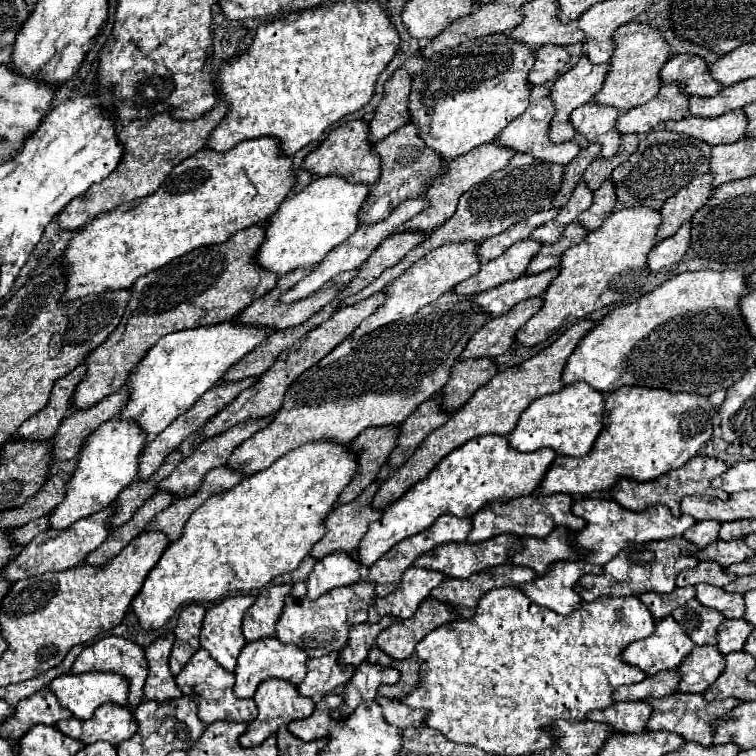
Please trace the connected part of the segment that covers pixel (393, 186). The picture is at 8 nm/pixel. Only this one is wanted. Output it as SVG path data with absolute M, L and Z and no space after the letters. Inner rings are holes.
M408 122L400 130L396 130L396 132L388 134L386 138L382 138L382 142L374 142L374 150L382 158L382 176L380 176L378 184L374 186L374 190L372 190L372 196L374 198L390 196L390 208L396 208L400 202L404 202L408 198L422 196L428 182L432 184L444 168L442 156L434 154L434 150L428 148L418 134L420 134L418 126L414 122ZM430 162L432 162L432 166L430 166ZM412 178L414 178L414 186L410 186Z

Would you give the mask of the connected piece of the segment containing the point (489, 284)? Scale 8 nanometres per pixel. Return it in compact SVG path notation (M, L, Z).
M536 240L516 242L510 250L506 250L506 254L502 254L502 258L484 262L480 274L478 276L474 274L474 278L468 278L466 282L458 284L454 292L460 296L474 296L484 290L496 288L508 280L516 280L524 276L530 260L538 254L540 248L542 244Z

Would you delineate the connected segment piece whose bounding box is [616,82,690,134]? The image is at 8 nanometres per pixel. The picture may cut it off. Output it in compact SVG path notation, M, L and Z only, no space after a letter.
M678 82L664 84L656 98L624 112L618 118L616 128L620 134L648 134L666 120L680 120L682 116L686 116L688 98L690 96L684 92L684 86L680 86Z

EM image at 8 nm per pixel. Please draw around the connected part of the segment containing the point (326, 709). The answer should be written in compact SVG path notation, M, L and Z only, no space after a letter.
M322 700L318 702L318 708L314 710L312 716L304 718L304 720L296 720L296 722L290 722L288 724L288 730L302 738L302 740L312 740L312 738L328 738L330 734L330 726L334 724L332 718L330 718L330 710L332 706Z

